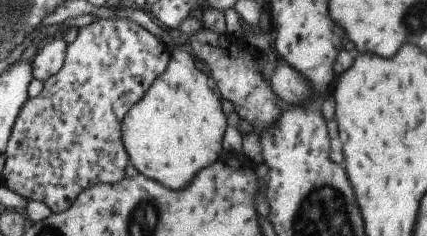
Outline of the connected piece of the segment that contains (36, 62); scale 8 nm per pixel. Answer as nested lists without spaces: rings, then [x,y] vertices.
[[[54,39],[37,51],[31,61],[33,79],[44,82],[50,78],[50,75],[60,70],[66,45],[62,39]]]

